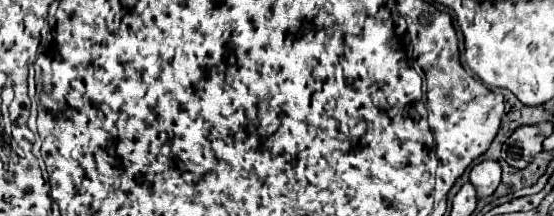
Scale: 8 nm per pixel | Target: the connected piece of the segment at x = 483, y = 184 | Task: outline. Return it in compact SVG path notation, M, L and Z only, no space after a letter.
M483 160L481 164L473 166L471 182L477 186L479 198L493 194L501 182L501 164L495 160Z

